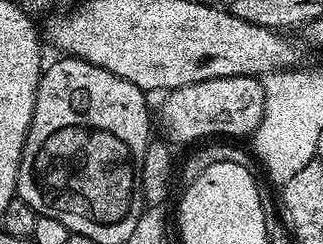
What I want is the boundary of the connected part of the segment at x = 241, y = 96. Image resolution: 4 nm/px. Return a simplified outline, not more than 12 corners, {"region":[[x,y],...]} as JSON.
{"region":[[252,74],[170,90],[161,126],[174,143],[252,135],[265,83]]}

